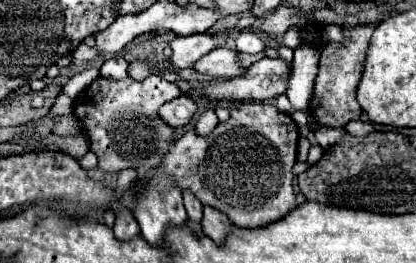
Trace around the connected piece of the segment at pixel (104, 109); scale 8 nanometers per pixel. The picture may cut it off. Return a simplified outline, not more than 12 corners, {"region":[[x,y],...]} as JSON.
{"region":[[95,79],[75,99],[105,171],[147,177],[173,143],[179,87]]}

